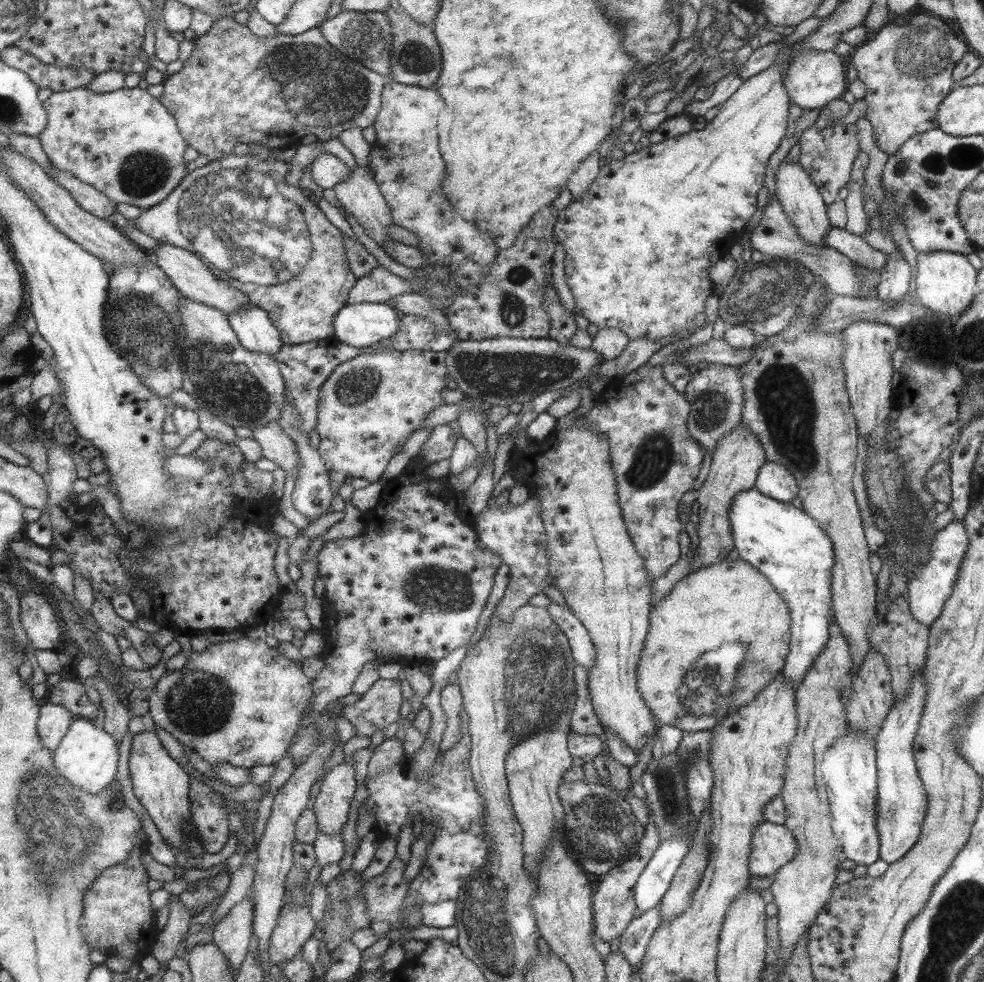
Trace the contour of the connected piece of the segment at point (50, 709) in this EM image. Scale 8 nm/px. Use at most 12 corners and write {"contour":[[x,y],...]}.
{"contour":[[46,703],[39,722],[42,740],[56,752],[78,716]]}

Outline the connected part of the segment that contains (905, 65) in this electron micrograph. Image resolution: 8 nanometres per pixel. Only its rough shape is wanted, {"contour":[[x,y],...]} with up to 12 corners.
{"contour":[[916,8],[850,57],[876,146],[938,126],[968,46]]}

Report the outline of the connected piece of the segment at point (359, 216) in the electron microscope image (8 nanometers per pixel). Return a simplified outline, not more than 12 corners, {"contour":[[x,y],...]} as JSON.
{"contour":[[366,167],[351,168],[334,192],[383,248],[394,225]]}

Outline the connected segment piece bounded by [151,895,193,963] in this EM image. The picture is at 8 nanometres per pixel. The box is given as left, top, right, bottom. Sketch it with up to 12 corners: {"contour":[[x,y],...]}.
{"contour":[[180,895],[155,946],[154,958],[169,962],[188,938],[190,910]]}

